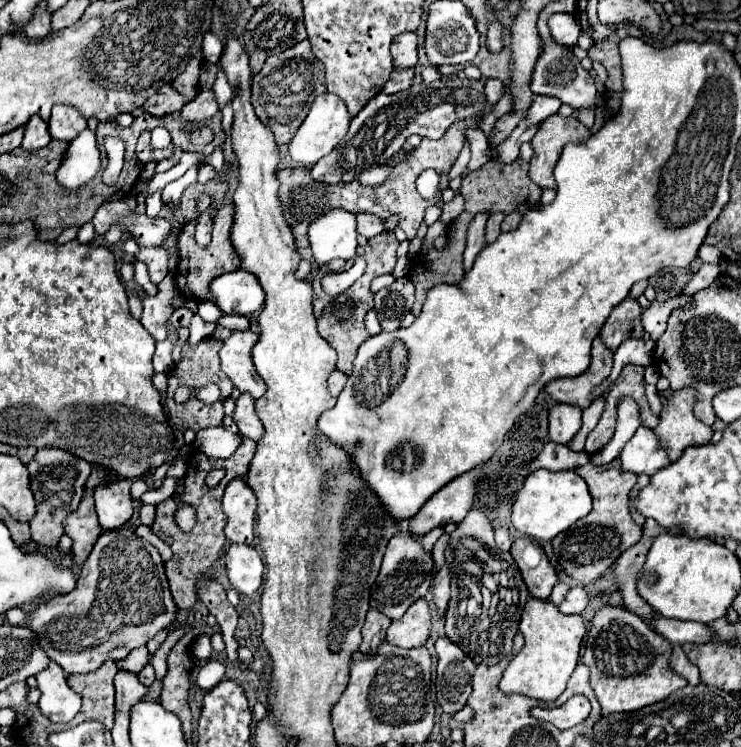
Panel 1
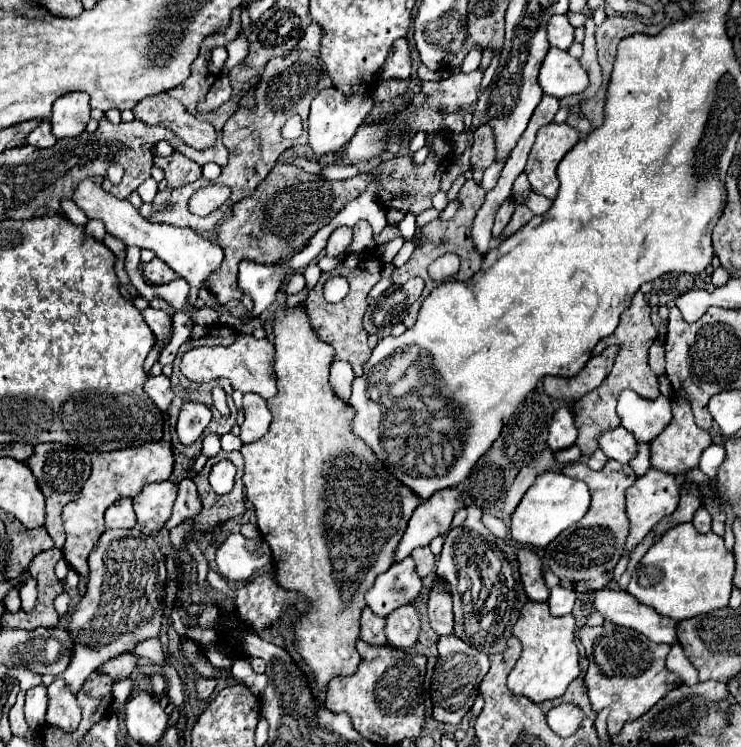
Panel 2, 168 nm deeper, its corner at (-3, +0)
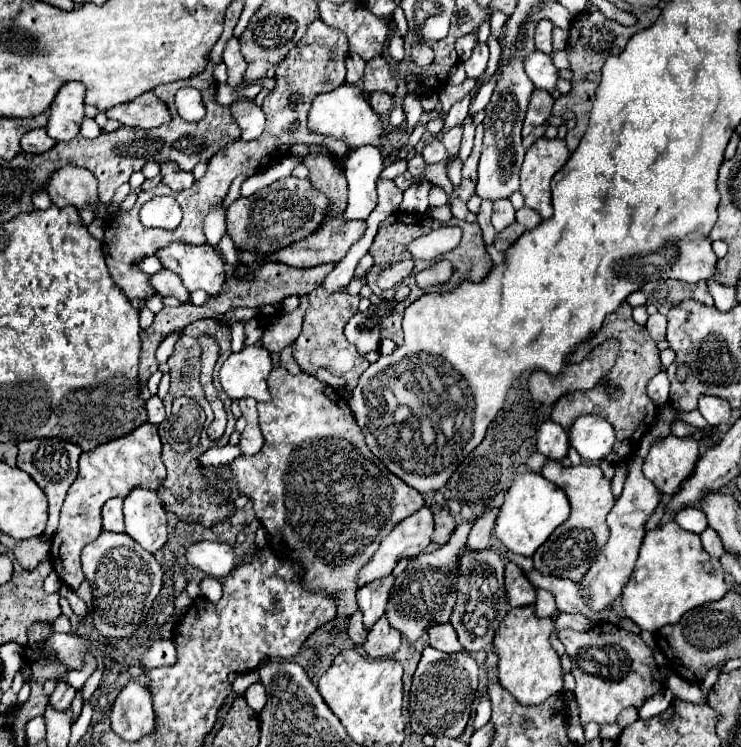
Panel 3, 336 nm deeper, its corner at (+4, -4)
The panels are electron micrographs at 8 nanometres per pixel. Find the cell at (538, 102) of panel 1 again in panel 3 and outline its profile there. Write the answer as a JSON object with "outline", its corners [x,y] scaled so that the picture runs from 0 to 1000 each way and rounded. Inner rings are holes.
{"outline":[[[721,120],[718,123],[713,150],[710,150],[710,161],[707,161],[707,174],[704,174],[707,185],[715,182],[723,169],[734,166],[742,158],[745,139],[748,139],[748,131],[740,123],[734,123],[734,120]]]}

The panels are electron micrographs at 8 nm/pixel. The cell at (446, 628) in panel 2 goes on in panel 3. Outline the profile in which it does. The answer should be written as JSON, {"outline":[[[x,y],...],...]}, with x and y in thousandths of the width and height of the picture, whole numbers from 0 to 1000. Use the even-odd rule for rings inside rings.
{"outline":[[[607,833],[605,835],[586,835],[578,843],[578,859],[580,859],[580,865],[586,865],[596,873],[623,873],[626,870],[621,865],[621,859],[615,854],[615,846],[607,838]]]}

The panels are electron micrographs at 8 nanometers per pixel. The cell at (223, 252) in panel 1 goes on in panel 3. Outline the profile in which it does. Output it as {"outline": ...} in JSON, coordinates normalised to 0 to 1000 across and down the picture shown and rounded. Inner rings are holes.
{"outline":[[[389,236],[367,244],[335,265],[324,262],[318,270],[313,270],[305,286],[305,300],[310,319],[324,335],[337,335],[343,340],[359,343],[418,316],[437,297],[440,281],[443,265],[435,257],[429,257],[416,241]],[[335,321],[345,321],[345,327],[337,329]]]}

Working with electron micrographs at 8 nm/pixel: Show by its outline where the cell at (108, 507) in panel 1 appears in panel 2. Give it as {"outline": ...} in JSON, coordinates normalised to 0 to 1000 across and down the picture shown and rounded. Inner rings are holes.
{"outline":[[[163,667],[158,675],[147,677],[142,685],[144,707],[179,707],[182,704],[182,685],[177,667]]]}

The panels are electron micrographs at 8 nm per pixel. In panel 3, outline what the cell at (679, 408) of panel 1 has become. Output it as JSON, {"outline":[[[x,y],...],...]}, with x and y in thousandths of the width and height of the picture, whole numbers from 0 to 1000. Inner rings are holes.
{"outline":[[[899,584],[877,597],[866,629],[877,645],[888,648],[893,661],[907,664],[915,659],[918,645],[931,637],[942,613],[942,592],[934,584]]]}

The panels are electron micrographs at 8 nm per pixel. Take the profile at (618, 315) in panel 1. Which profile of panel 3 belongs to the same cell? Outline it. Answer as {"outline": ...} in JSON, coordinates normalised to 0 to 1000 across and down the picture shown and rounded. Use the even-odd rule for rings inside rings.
{"outline":[[[842,404],[834,412],[834,418],[818,423],[812,442],[796,458],[815,458],[821,452],[831,452],[837,458],[837,474],[831,479],[829,493],[821,501],[821,506],[812,514],[807,514],[799,522],[794,522],[794,525],[775,525],[775,527],[758,530],[748,541],[742,560],[748,565],[753,565],[768,580],[771,569],[775,568],[775,562],[780,557],[788,557],[788,554],[812,557],[815,562],[821,562],[826,568],[826,573],[831,578],[827,602],[818,614],[823,618],[841,618],[856,608],[864,584],[885,565],[888,546],[874,533],[872,514],[874,514],[874,509],[883,501],[888,501],[888,495],[891,495],[891,477],[888,477],[888,466],[885,466],[883,455],[877,452],[874,442],[869,436],[861,436],[853,428],[853,410],[848,404]],[[834,565],[842,565],[842,568],[834,568]],[[834,597],[838,600],[837,604],[845,602],[848,606],[834,605]]]}

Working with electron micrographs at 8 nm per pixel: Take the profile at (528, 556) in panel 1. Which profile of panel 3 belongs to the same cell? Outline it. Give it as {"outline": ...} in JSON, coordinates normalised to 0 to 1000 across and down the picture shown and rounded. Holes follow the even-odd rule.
{"outline":[[[683,755],[683,793],[688,811],[718,811],[723,803],[723,787],[715,782],[710,768],[694,755]]]}

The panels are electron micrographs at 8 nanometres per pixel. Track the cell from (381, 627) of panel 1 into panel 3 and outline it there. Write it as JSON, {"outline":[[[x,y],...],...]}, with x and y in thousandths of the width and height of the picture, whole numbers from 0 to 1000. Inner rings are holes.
{"outline":[[[480,817],[472,830],[470,830],[470,851],[475,854],[478,862],[489,865],[494,859],[494,851],[497,851],[497,843],[491,841],[491,833],[489,833],[489,819]]]}

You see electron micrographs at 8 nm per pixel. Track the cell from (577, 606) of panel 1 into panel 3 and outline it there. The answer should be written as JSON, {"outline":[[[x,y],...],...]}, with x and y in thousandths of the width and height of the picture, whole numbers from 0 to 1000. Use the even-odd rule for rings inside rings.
{"outline":[[[726,790],[726,803],[723,803],[723,825],[726,827],[742,827],[753,817],[748,795],[737,790]]]}

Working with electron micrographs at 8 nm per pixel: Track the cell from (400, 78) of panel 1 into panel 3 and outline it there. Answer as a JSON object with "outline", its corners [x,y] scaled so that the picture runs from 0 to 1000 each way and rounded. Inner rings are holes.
{"outline":[[[505,123],[505,126],[499,126],[497,137],[499,137],[499,142],[505,145],[505,150],[521,153],[521,150],[526,150],[529,142],[532,142],[532,134],[529,134],[529,131],[532,131],[532,129],[524,126],[524,123]]]}

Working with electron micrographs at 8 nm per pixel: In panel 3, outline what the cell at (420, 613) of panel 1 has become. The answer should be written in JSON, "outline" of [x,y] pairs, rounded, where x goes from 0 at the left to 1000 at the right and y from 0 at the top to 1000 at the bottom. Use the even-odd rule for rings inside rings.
{"outline":[[[516,825],[497,846],[497,857],[491,862],[491,870],[497,878],[502,881],[516,881],[516,878],[526,878],[532,873],[537,873],[543,859],[543,849],[529,841],[521,830],[521,825]]]}

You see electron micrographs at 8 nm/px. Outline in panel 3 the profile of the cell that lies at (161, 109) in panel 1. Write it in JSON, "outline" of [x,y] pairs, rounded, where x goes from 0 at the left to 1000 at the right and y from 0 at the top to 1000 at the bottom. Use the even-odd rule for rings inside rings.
{"outline":[[[197,123],[173,139],[154,142],[143,150],[146,158],[165,163],[167,169],[181,171],[213,171],[232,161],[227,142],[208,129],[208,123]]]}

